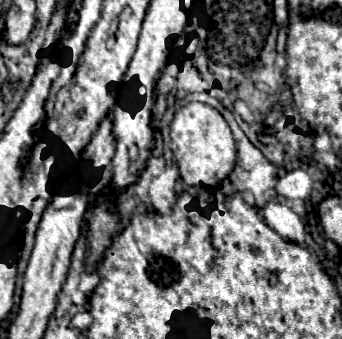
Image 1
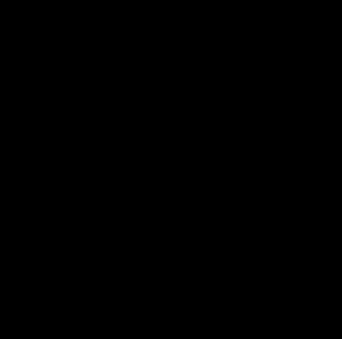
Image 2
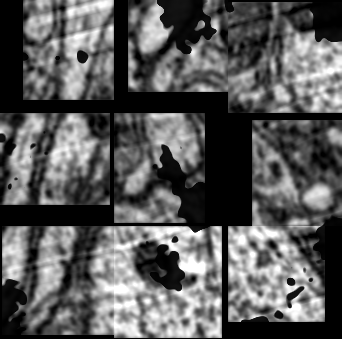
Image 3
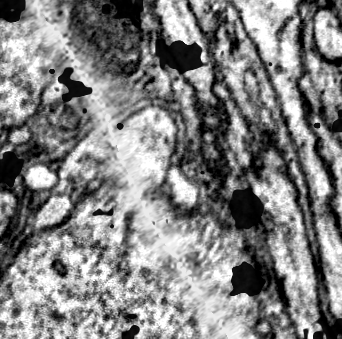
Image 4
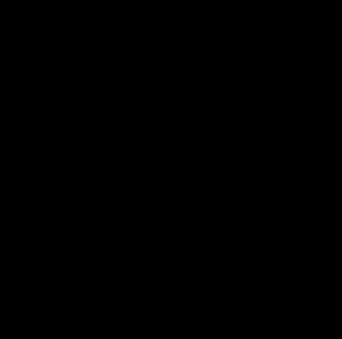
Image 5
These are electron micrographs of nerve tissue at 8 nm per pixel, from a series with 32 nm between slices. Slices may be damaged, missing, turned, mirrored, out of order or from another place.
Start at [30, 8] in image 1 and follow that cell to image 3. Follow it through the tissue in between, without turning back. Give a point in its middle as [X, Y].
[37, 27]

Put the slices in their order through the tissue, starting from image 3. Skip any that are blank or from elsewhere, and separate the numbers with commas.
3, 4, 1

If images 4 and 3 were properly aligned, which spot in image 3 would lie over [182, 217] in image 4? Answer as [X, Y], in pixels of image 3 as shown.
[140, 207]

